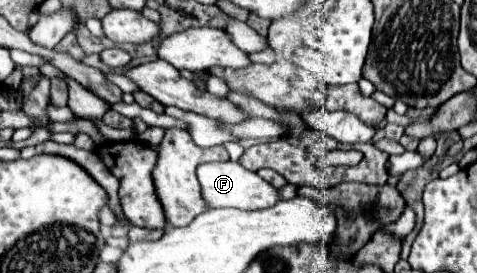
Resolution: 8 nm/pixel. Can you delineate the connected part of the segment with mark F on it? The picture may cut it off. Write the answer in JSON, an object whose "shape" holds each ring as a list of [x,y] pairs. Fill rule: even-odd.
{"shape":[[[238,161],[204,163],[198,167],[200,193],[208,207],[234,207],[234,209],[266,209],[278,203],[278,191],[268,185],[258,173],[244,169]]]}

